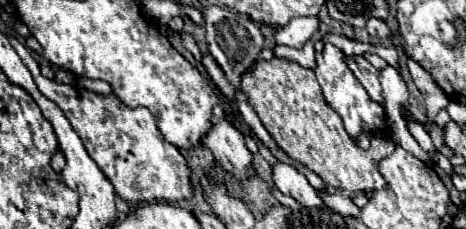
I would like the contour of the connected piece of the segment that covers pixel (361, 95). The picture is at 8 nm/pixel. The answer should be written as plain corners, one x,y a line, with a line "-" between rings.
325,44
323,54
317,54
315,76
321,84
321,90
323,90
323,96
325,96
327,104
343,118
345,130
349,132
349,136
353,140
357,140
361,130
369,130
373,134
383,134
385,132
385,108
369,98
365,88
359,84
359,80
353,76
353,72
345,66
343,54
341,54
339,48
335,48
331,44

